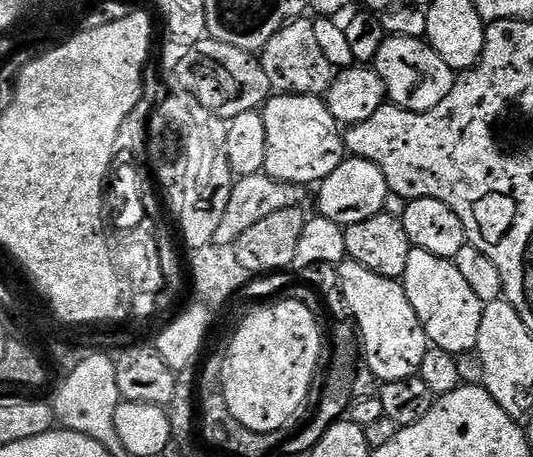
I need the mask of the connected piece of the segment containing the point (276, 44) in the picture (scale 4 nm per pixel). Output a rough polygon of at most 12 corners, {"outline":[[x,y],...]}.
{"outline":[[309,17],[260,51],[271,91],[325,95],[336,69]]}

